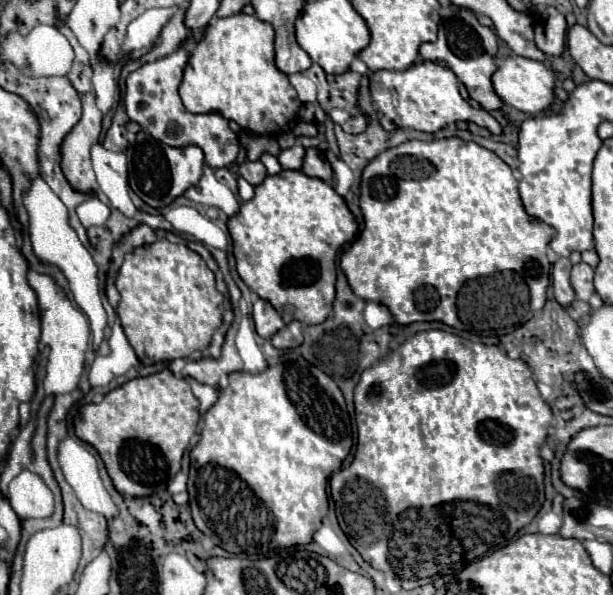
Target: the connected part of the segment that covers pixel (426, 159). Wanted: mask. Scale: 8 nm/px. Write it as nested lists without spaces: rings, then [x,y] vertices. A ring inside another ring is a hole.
[[[459,137],[435,139],[435,141],[409,141],[399,147],[383,151],[381,157],[383,159],[375,157],[363,171],[361,211],[363,211],[365,227],[341,257],[341,269],[347,275],[347,281],[353,287],[355,295],[389,307],[395,321],[401,325],[409,325],[415,321],[441,321],[455,329],[475,331],[477,335],[507,335],[543,309],[545,291],[549,285],[549,269],[551,269],[551,263],[547,259],[547,245],[553,239],[555,231],[553,227],[531,217],[525,211],[517,191],[517,179],[513,177],[513,171],[505,161],[501,161],[493,151],[473,141],[463,141]]]

